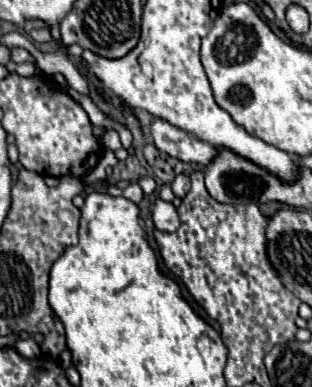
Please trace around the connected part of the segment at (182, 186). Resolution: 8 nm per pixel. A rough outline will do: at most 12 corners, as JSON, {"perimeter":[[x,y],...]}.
{"perimeter":[[178,174],[170,186],[178,198],[188,192],[190,178]]}

